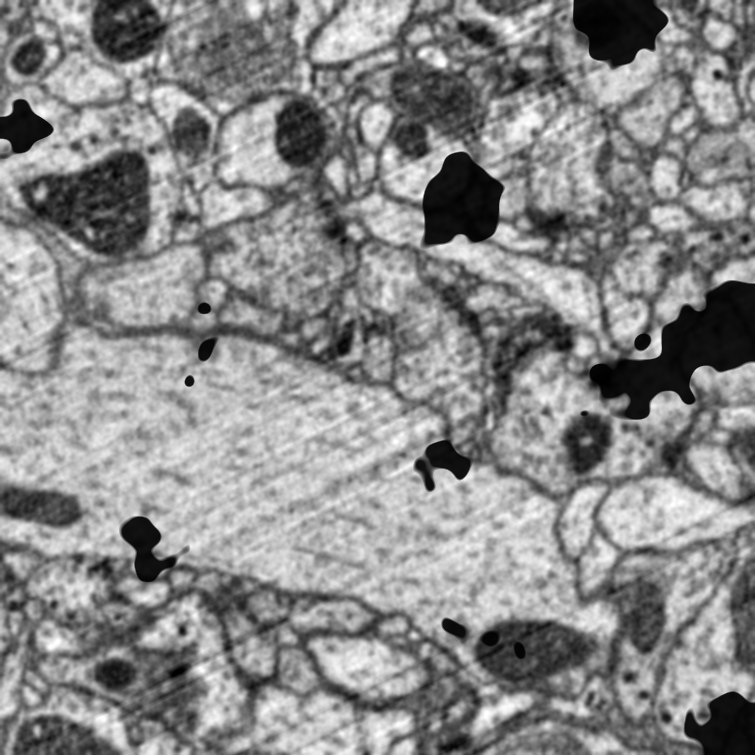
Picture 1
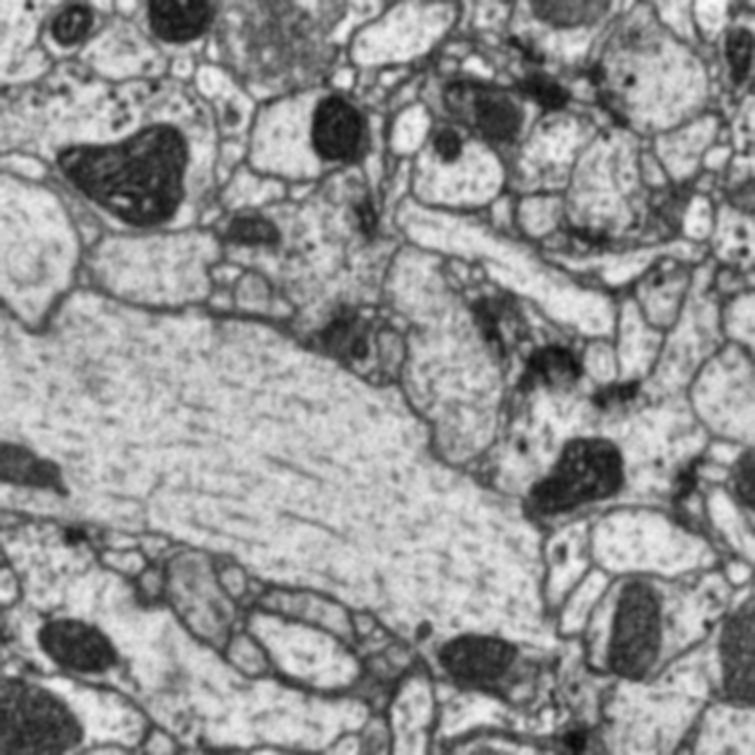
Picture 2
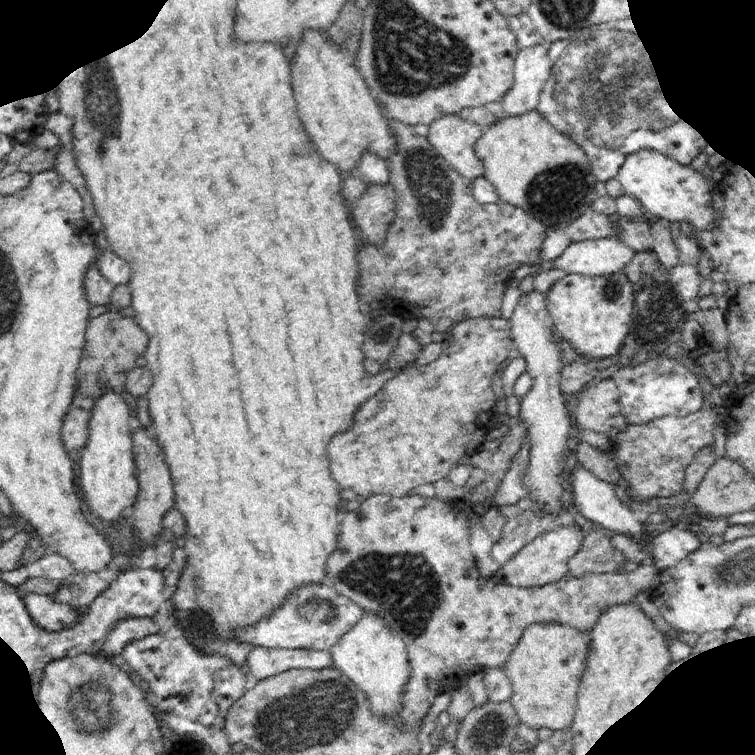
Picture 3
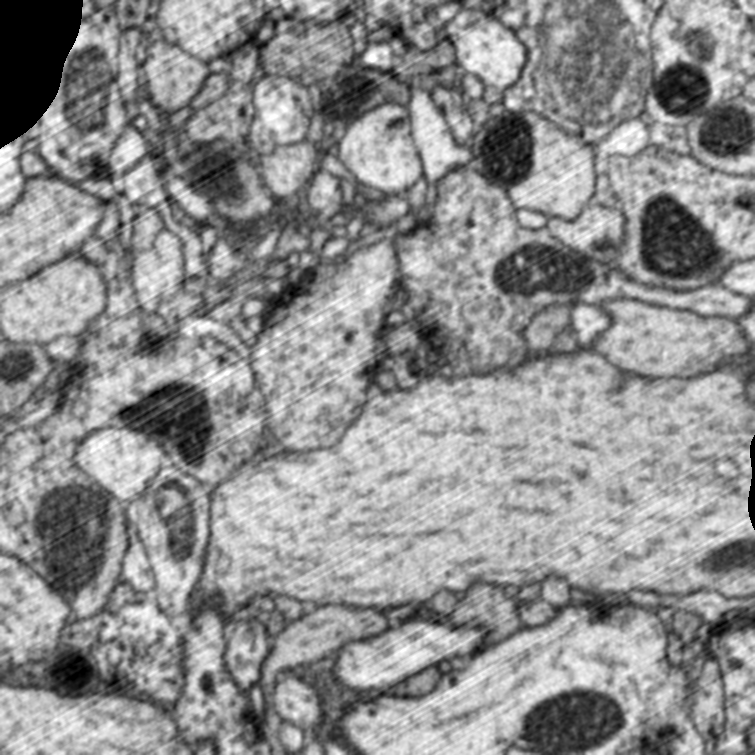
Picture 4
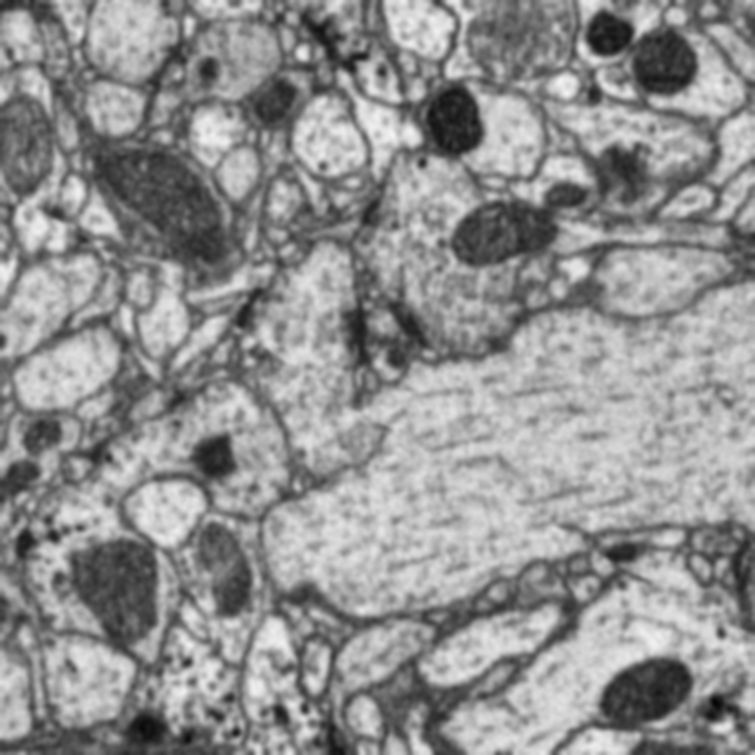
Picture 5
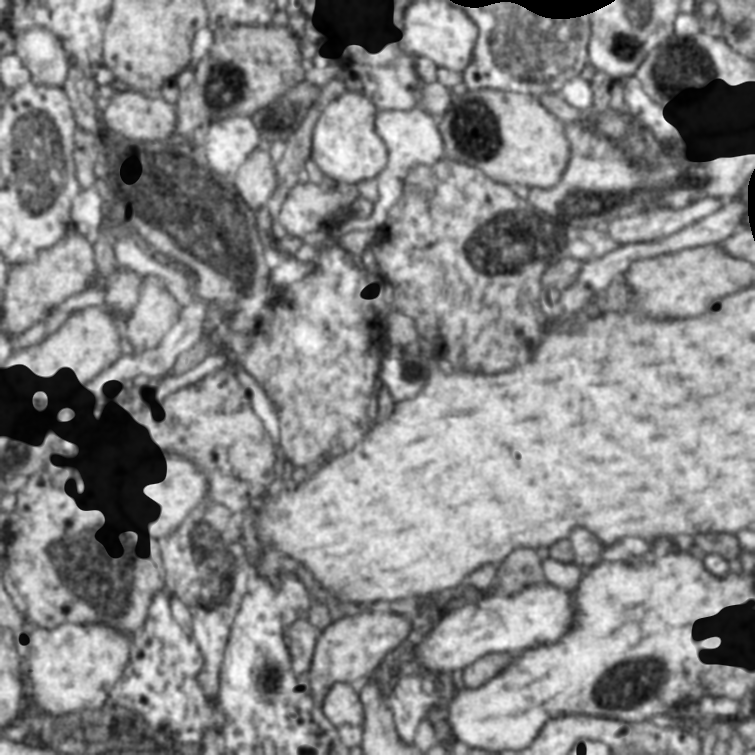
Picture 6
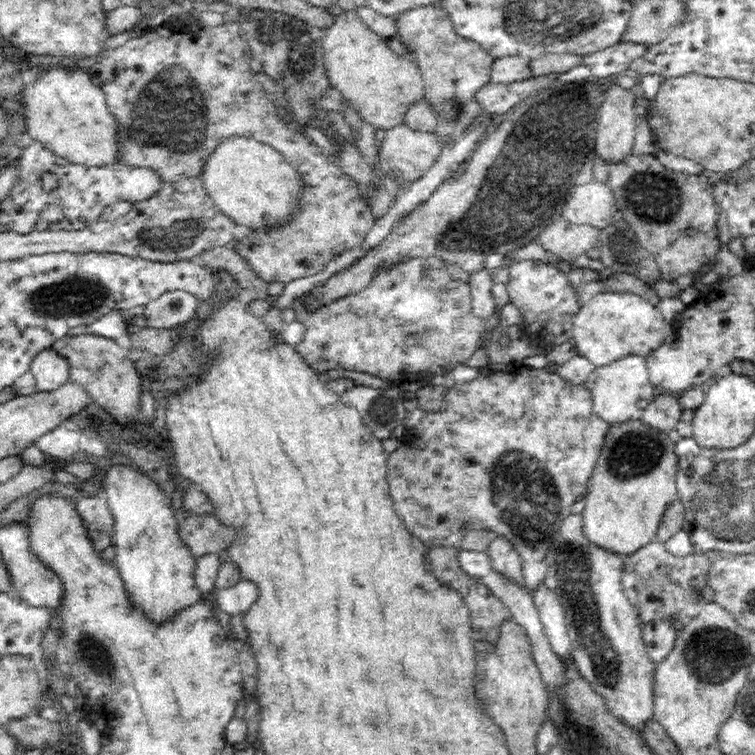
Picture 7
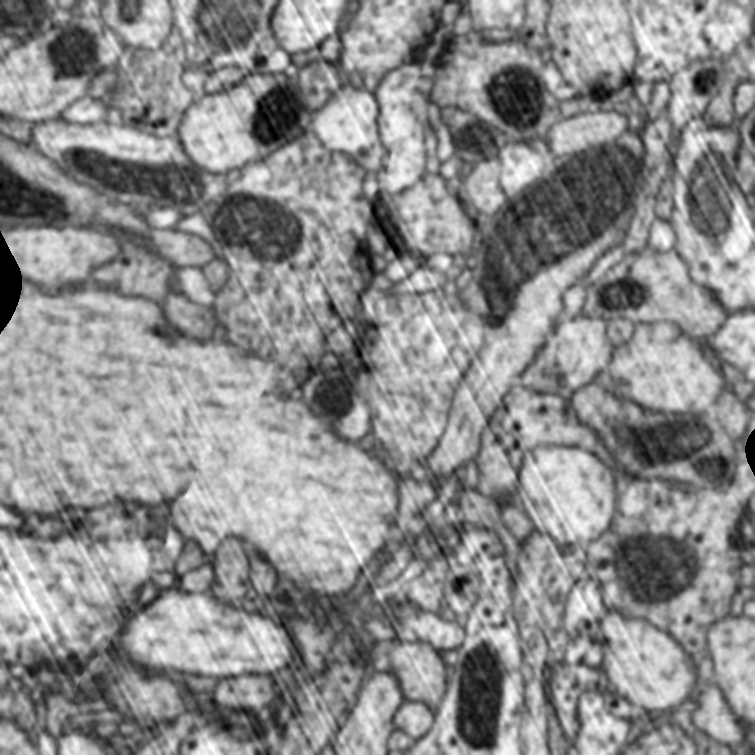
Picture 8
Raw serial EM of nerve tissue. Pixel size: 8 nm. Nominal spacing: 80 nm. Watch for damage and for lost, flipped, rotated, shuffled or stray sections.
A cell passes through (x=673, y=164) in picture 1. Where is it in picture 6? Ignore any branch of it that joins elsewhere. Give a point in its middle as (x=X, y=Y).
(x=86, y=209)

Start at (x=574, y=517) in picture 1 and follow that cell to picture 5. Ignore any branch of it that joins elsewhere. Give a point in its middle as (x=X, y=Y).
(x=220, y=569)

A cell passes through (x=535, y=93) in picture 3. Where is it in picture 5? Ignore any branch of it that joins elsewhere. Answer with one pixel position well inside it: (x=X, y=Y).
(x=564, y=86)

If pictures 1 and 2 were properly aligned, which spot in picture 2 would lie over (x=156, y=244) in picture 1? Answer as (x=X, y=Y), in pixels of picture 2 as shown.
(x=185, y=225)

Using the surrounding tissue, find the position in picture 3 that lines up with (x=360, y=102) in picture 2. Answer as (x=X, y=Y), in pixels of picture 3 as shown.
(x=593, y=199)

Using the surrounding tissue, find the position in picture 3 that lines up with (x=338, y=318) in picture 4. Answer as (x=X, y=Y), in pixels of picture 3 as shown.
(x=445, y=398)

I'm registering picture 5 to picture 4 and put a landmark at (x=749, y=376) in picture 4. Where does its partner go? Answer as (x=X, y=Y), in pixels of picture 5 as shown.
(x=727, y=301)

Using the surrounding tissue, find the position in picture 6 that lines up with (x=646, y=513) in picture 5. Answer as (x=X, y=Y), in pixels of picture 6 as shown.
(x=662, y=522)

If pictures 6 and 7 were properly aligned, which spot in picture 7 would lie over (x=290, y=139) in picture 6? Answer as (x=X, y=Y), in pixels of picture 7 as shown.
(x=606, y=267)

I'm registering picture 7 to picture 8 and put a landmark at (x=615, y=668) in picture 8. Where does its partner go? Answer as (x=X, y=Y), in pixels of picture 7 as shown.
(x=80, y=158)

